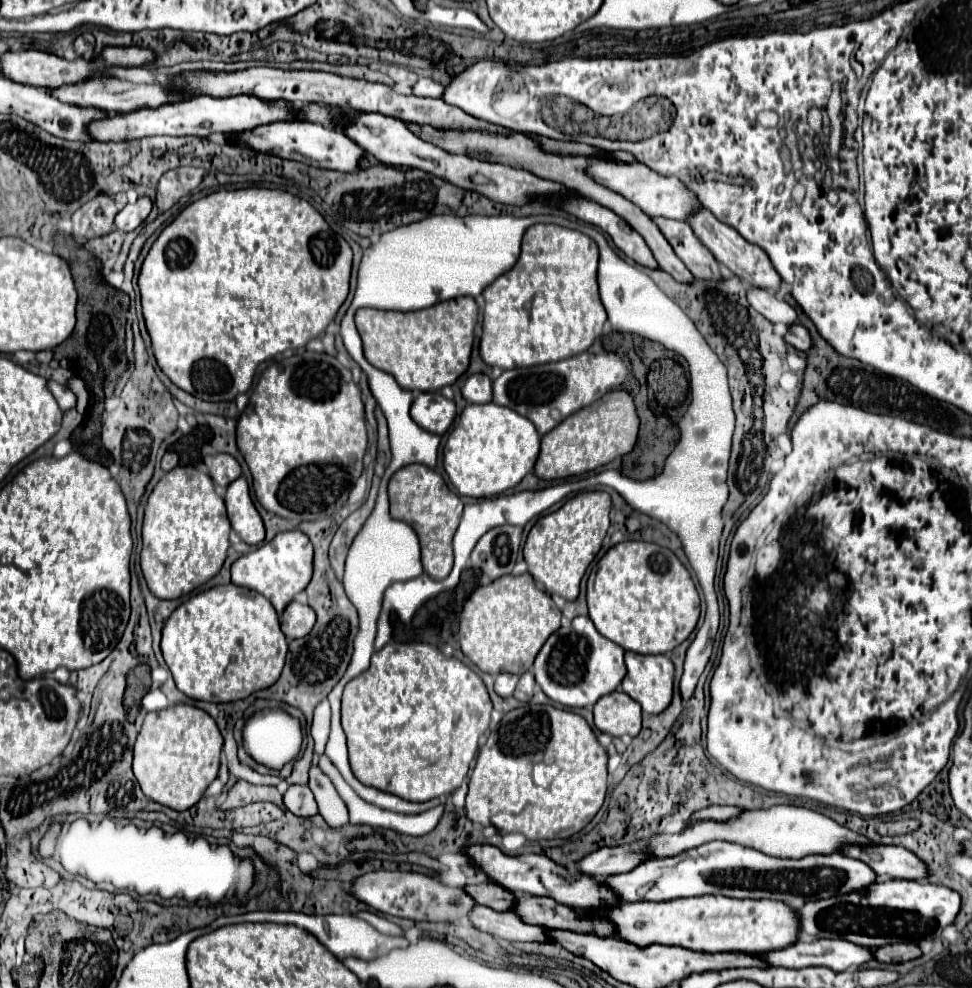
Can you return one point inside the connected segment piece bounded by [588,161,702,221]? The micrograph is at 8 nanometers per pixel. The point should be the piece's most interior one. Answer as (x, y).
(658, 195)

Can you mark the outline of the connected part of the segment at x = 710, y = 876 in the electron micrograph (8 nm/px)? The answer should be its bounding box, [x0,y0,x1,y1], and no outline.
[604,841,876,907]

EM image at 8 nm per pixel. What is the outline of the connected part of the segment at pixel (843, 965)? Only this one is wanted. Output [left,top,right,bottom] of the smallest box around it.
[760,934,874,971]

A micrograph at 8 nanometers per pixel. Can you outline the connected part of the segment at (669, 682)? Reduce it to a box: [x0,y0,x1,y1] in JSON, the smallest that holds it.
[622,653,674,715]

